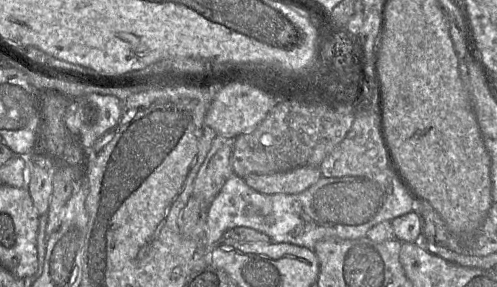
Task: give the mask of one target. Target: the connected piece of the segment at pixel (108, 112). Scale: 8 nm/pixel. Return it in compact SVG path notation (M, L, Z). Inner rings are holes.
M112 95L82 96L74 109L66 111L66 127L79 132L83 145L89 149L108 130L117 125L121 101Z

